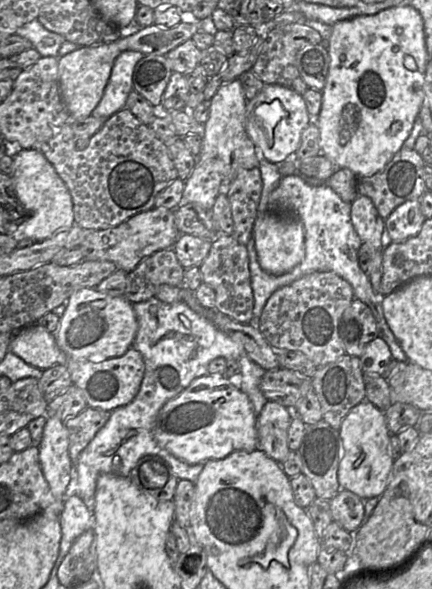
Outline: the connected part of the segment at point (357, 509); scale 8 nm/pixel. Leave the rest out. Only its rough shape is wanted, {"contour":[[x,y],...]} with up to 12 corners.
{"contour":[[341,489],[329,504],[333,521],[355,533],[365,501]]}

